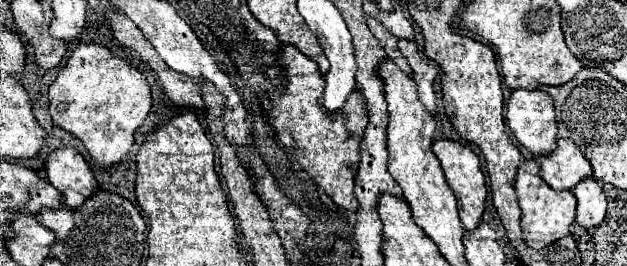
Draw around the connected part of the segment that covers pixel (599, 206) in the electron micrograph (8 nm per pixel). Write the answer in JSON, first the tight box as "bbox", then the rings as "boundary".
{"bbox":[573,178,607,230],"boundary":[[[593,178],[583,180],[573,188],[573,194],[577,198],[575,222],[583,230],[599,228],[601,222],[605,220],[605,210],[607,210],[607,200],[605,200],[601,184]]]}

